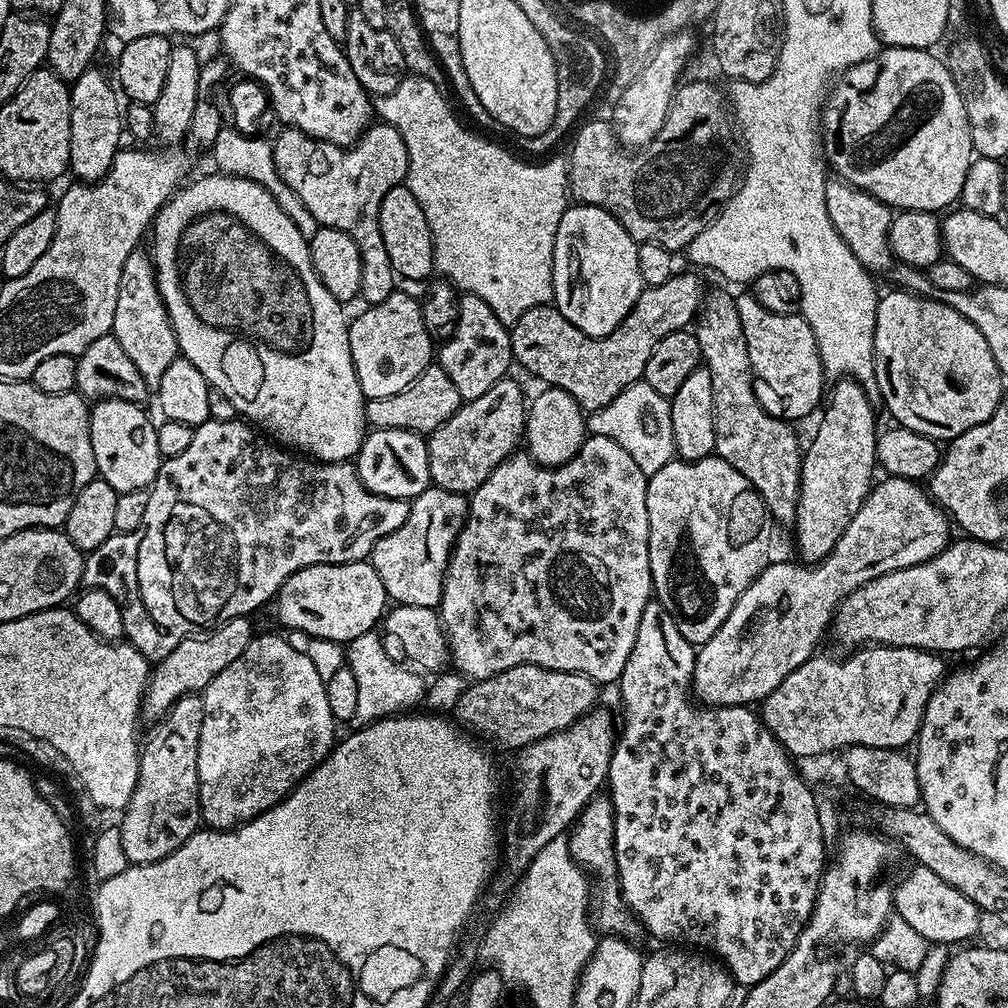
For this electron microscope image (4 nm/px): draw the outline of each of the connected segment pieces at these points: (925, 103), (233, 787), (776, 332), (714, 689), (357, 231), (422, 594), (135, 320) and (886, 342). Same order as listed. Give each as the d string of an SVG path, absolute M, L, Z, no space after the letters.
M881 47L875 56L850 65L842 74L842 78L835 81L834 87L831 89L833 94L838 94L838 98L834 102L842 102L838 112L842 114L840 118L844 118L842 142L840 142L840 148L838 148L838 154L836 154L835 166L838 166L838 171L835 172L835 175L851 184L852 187L861 188L864 192L870 193L871 196L878 198L882 204L888 205L893 210L903 210L905 212L922 210L923 212L939 213L940 208L945 207L944 209L947 209L949 206L955 205L961 199L967 170L974 159L970 126L966 118L966 106L962 106L962 94L958 94L958 86L954 86L954 78L950 74L947 63L943 59L939 60L938 57L932 55L936 54L926 48Z
M253 635L250 646L226 666L226 670L219 672L209 684L204 687L204 717L202 718L202 734L198 742L198 786L200 787L200 818L209 829L223 830L226 828L239 828L247 820L260 816L266 810L270 810L278 802L282 802L290 795L296 785L302 783L312 771L314 771L325 758L332 753L337 743L336 728L338 721L334 714L330 714L330 701L326 699L326 686L322 674L318 674L314 662L310 662L307 651L295 648L288 640L280 636Z
M751 294L737 295L735 302L738 318L742 318L742 334L746 334L754 394L766 414L797 422L812 411L815 413L826 396L826 377L812 327L799 314L783 316L766 310L766 306Z
M888 476L884 481L873 483L872 491L864 500L858 514L846 526L842 538L825 560L818 564L775 564L769 563L750 586L732 603L726 622L710 639L699 645L694 674L692 675L691 695L701 705L713 708L734 708L756 706L778 687L798 666L812 659L817 651L816 643L829 631L836 607L858 586L870 582L887 572L902 570L906 566L918 566L948 547L954 536L950 517L931 495L917 481Z
M383 122L373 123L360 136L359 140L351 148L340 148L336 144L328 144L324 140L316 140L313 136L307 136L296 128L285 127L280 137L275 137L272 149L274 150L274 166L278 168L278 174L298 198L302 198L302 206L314 214L321 226L325 228L337 228L350 238L358 246L362 254L362 286L360 296L365 305L386 302L386 298L397 287L398 277L390 266L390 254L386 254L386 242L382 242L382 230L380 229L380 207L382 198L390 194L390 190L401 187L408 179L408 151L402 134L394 126Z
M430 486L409 503L406 522L372 547L370 562L382 578L389 601L406 606L436 608L444 589L444 571L452 557L456 539L468 519L469 497L463 492Z
M147 251L132 252L130 258L126 258L126 266L122 266L122 278L118 282L118 307L114 310L111 335L115 336L118 346L126 350L126 355L130 362L134 362L138 374L142 374L142 378L150 386L157 384L166 366L178 359L180 347L156 285L152 257Z
M895 290L879 297L876 302L876 321L874 322L874 374L878 382L879 399L884 399L888 412L893 416L895 423L901 428L909 428L918 434L926 434L937 442L953 440L958 434L970 430L970 426L978 426L994 414L994 410L1000 404L1000 397L1005 395L1005 381L1000 374L1000 367L994 362L994 354L990 354L990 346L986 338L982 338L982 330L974 326L974 322L966 322L958 310L946 306L941 300L933 300L927 296L918 296L914 292Z

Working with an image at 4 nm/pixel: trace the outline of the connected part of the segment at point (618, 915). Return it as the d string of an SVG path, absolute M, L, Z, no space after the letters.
M597 795L588 803L567 833L568 849L574 862L589 877L594 878L594 928L604 936L619 936L629 942L639 941L642 925L620 893L620 881L616 878L616 855L614 854L614 814L612 802L607 795Z

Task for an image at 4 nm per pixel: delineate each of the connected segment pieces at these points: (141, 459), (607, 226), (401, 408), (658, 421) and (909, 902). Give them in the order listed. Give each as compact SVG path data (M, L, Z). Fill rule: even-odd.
M97 400L88 413L90 422L90 446L94 446L94 462L99 479L110 482L116 493L151 489L162 463L158 450L157 425L143 412L140 404L131 404L125 400Z
M579 202L564 209L554 238L552 300L586 335L609 335L630 314L645 287L638 274L638 241L606 210Z
M433 362L417 380L406 386L406 390L390 394L390 398L368 400L364 405L364 419L372 428L430 434L446 423L459 410L461 403L457 387L454 382L450 382L450 374L446 374L446 370L442 370L439 363Z
M641 380L624 389L611 404L591 413L586 420L586 430L589 435L618 442L634 458L642 472L650 477L668 464L675 455L670 404L667 397L658 394L648 383Z
M919 866L913 867L913 872L901 884L895 885L892 902L895 915L906 920L911 929L927 940L929 945L956 944L968 942L980 928L982 913L962 890L950 886L950 882L942 882L934 870L926 870ZM959 940L964 940L960 941Z

